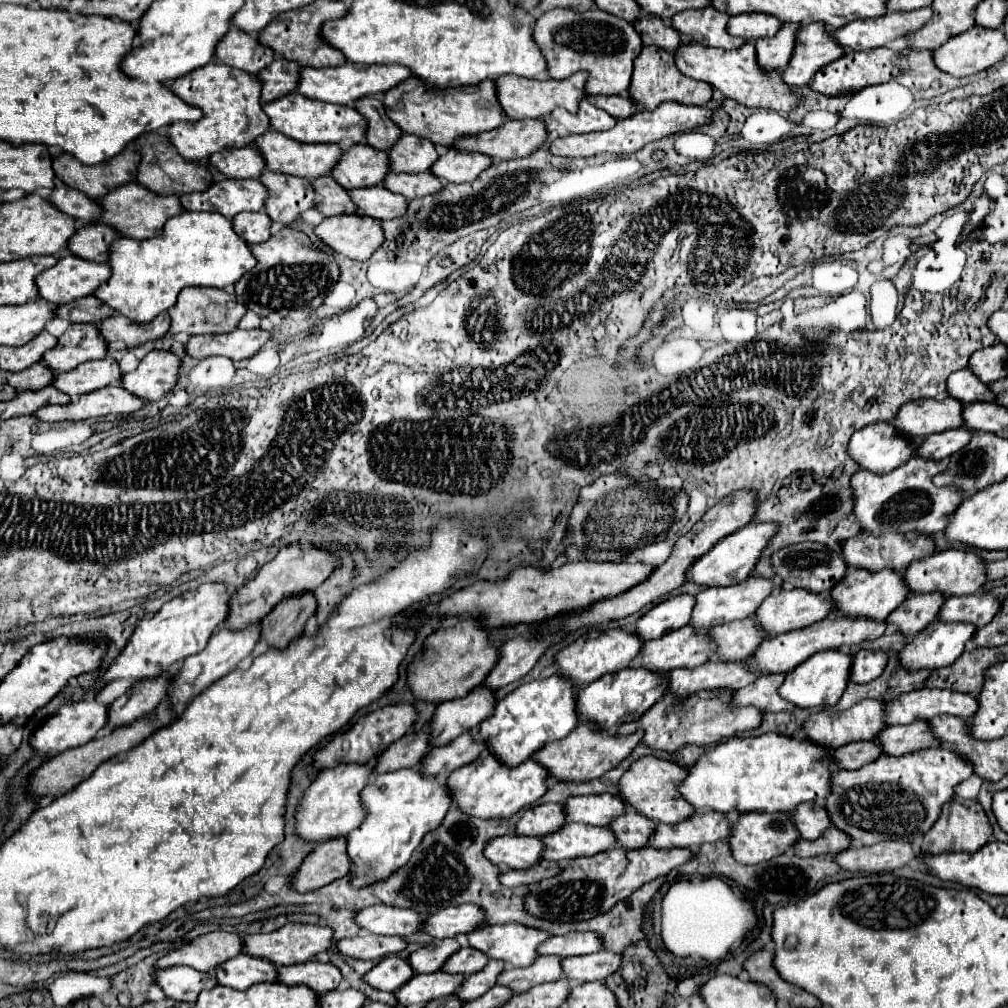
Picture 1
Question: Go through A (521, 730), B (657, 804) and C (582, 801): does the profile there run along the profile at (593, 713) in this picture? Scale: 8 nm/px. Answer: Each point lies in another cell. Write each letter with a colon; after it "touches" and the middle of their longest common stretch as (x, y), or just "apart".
A: touches (576, 705)
B: apart
C: apart

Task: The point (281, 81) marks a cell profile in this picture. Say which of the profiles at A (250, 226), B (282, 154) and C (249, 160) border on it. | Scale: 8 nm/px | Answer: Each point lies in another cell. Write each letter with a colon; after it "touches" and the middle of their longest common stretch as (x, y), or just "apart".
A: apart
B: apart
C: apart

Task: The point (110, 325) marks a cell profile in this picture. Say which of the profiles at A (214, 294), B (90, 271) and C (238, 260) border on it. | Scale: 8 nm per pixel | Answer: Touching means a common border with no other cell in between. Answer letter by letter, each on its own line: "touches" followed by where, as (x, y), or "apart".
A: touches (169, 321)
B: apart
C: touches (138, 323)

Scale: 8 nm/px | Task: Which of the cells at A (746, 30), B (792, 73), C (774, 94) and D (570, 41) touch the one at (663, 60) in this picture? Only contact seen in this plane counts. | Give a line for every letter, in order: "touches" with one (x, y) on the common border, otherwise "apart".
A: apart
B: apart
C: touches (689, 76)
D: touches (632, 70)

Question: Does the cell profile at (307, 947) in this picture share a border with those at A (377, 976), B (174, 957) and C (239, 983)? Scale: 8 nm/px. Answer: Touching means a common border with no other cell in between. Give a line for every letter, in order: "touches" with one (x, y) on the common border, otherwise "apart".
A: apart
B: touches (241, 944)
C: touches (259, 958)

